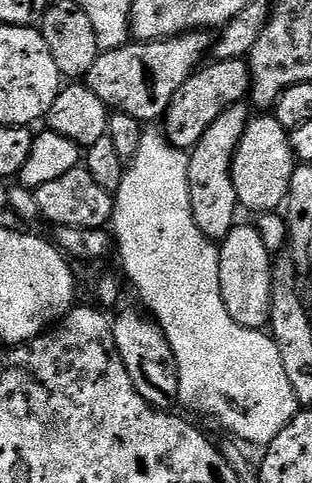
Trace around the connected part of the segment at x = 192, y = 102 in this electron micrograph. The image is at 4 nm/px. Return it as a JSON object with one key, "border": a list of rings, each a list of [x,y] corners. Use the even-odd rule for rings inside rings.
{"border":[[[223,59],[208,63],[199,66],[190,79],[180,85],[164,116],[166,139],[184,152],[189,152],[198,144],[212,121],[220,118],[228,108],[241,104],[250,90],[250,68],[246,59]]]}

